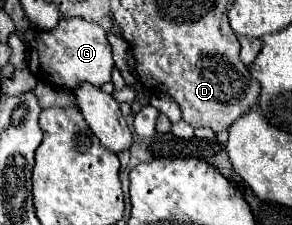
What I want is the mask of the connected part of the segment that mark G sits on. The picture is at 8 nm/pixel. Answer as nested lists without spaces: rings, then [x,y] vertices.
[[[75,16],[59,18],[57,26],[51,30],[41,30],[35,26],[27,28],[23,40],[29,46],[29,70],[37,80],[69,90],[83,82],[93,84],[97,88],[105,82],[111,82],[111,46],[107,42],[107,32],[97,22]]]

